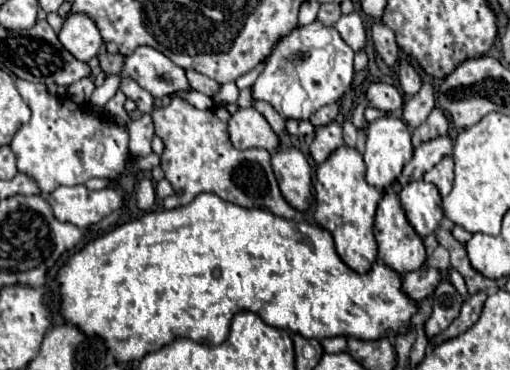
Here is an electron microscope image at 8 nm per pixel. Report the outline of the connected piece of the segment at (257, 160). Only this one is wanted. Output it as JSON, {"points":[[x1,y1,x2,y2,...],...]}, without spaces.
{"points":[[173,97,169,105,155,109,151,117,157,137,161,137,165,143,161,155,165,179,175,187,175,191,183,193,167,197,163,201,165,209,187,205,195,199,195,195,209,191,241,207,263,207,285,219,293,219,297,215,297,211,283,199,279,191,271,169,271,155,265,149,239,151,231,145,227,135,227,111,223,107,199,111,185,99]]}

